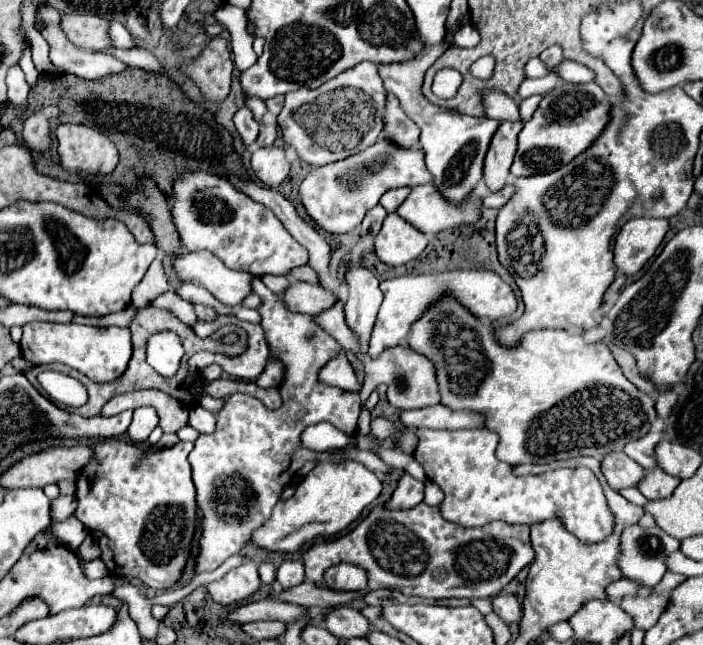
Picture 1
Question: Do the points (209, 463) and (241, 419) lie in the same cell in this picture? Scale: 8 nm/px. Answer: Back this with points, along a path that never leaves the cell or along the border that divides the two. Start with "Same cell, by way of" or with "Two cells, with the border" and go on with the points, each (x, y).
Same cell, by way of (235, 448)

